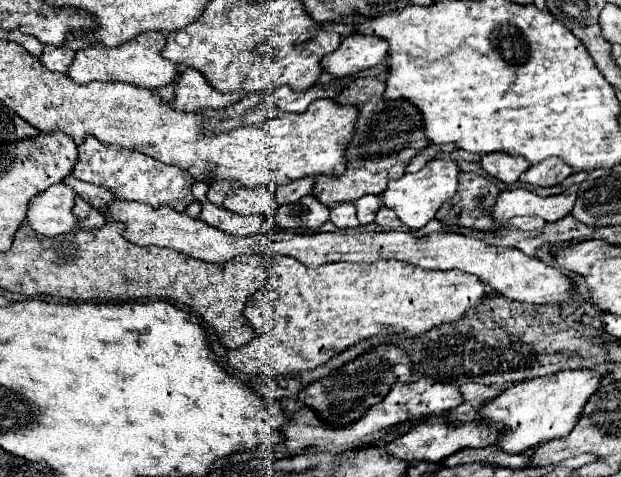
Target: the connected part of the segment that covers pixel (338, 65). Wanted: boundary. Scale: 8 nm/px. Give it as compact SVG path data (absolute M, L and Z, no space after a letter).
M353 33L343 39L337 51L321 59L321 67L323 73L333 75L335 79L345 79L379 65L385 57L387 57L387 43L383 39Z

